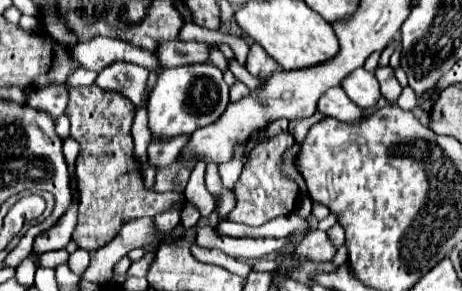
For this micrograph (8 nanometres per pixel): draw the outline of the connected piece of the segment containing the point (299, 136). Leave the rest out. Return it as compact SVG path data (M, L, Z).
M316 112L316 114L312 114L312 118L308 116L308 118L300 118L300 120L290 122L290 134L294 136L294 140L298 146L300 146L300 144L304 144L304 136L308 134L310 126L312 126L312 124L316 124L316 122L320 122L320 120L324 120L324 114Z

